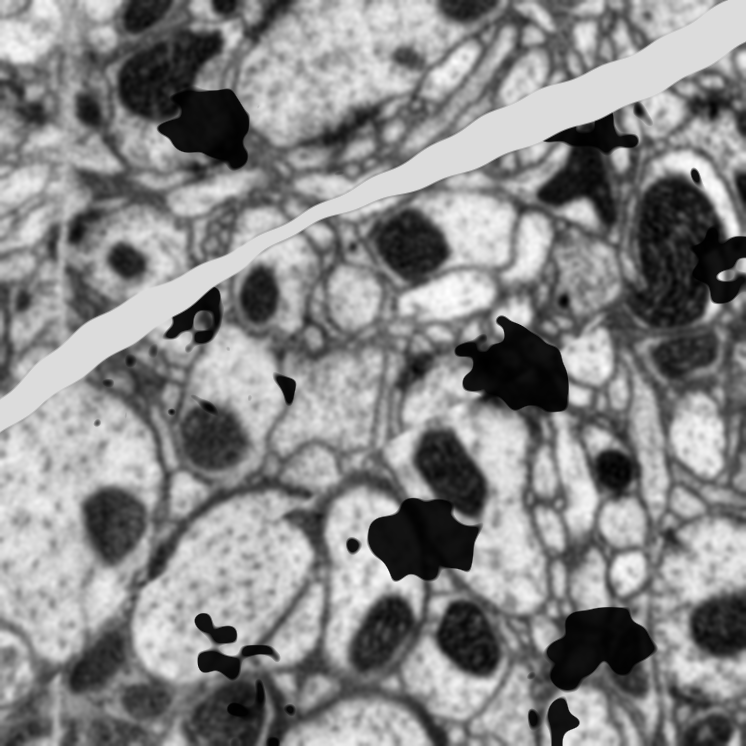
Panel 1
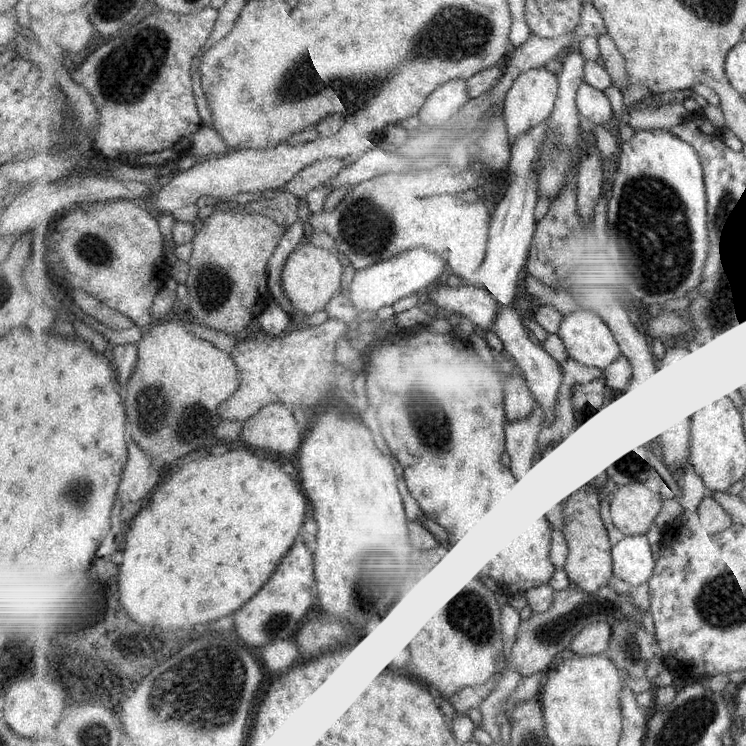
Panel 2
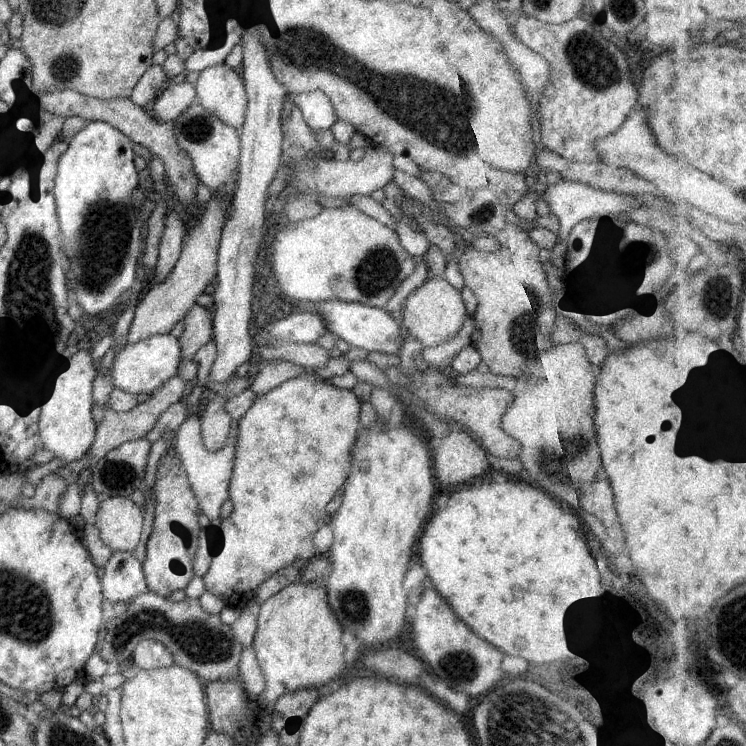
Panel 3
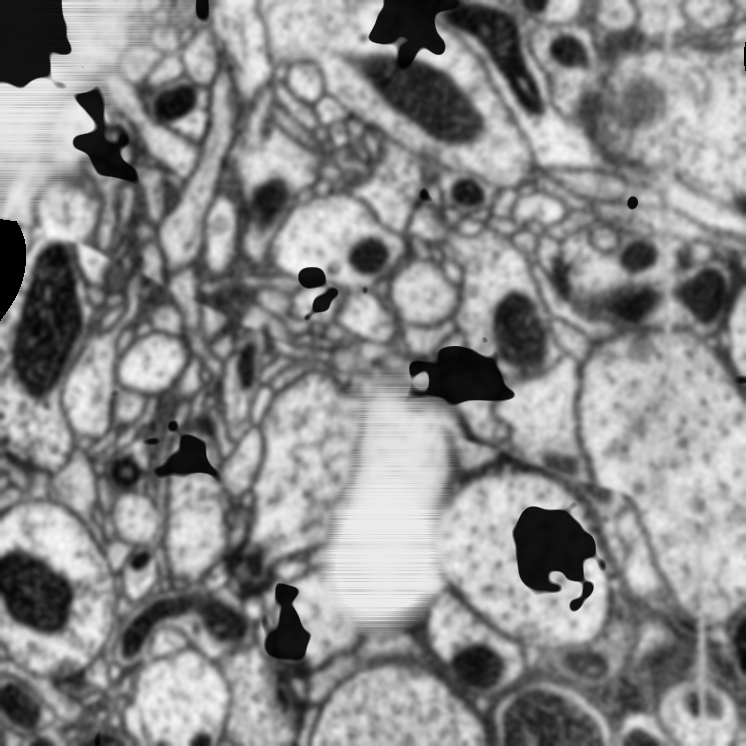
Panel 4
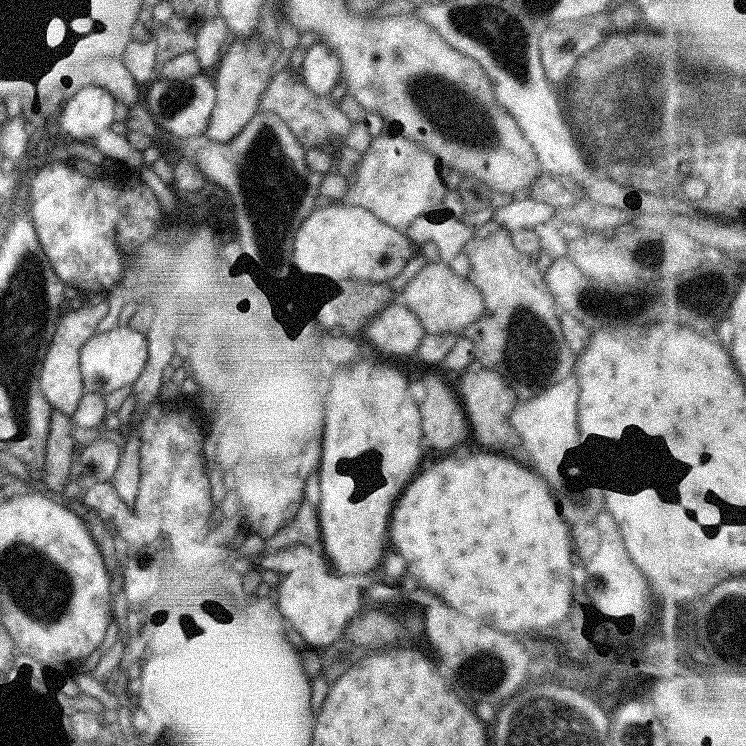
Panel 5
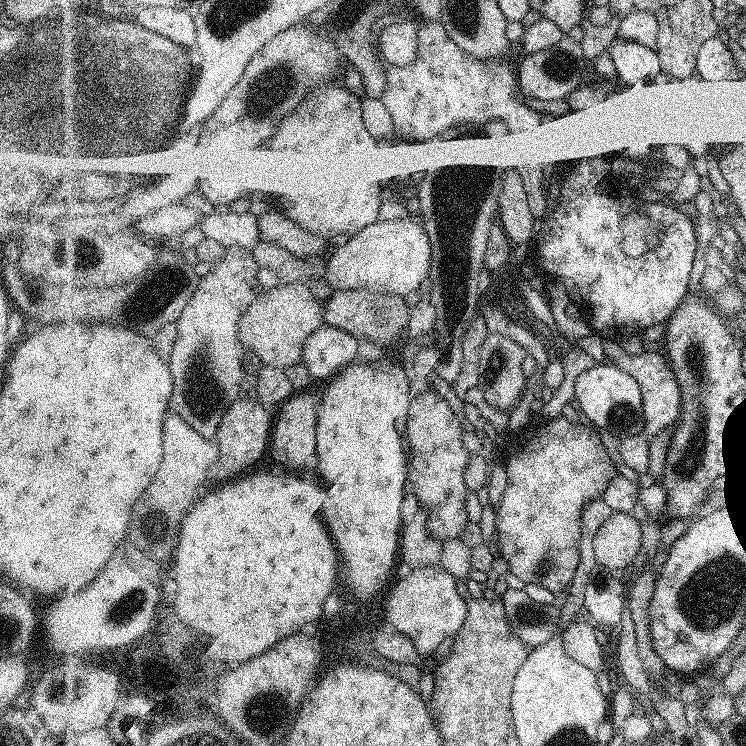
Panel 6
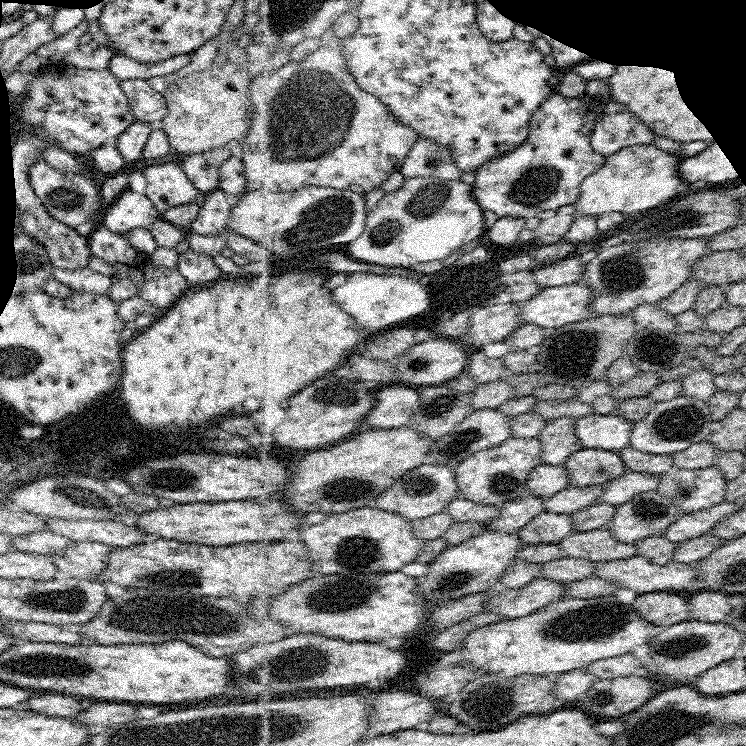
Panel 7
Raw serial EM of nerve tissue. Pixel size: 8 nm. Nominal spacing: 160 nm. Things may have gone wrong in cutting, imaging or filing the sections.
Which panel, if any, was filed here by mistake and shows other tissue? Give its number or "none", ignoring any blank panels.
7

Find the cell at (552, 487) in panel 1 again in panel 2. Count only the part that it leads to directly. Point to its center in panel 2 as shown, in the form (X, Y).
(520, 403)

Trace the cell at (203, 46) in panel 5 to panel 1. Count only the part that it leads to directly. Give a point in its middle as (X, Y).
(522, 83)

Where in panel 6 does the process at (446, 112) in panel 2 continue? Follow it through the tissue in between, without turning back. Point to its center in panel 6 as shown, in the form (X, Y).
(398, 44)

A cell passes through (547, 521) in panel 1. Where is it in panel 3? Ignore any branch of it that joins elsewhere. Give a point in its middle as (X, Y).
(208, 474)

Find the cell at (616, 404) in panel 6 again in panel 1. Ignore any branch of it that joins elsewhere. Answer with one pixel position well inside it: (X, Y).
(587, 355)

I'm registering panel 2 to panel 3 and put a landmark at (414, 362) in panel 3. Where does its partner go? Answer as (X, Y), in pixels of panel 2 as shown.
(318, 327)

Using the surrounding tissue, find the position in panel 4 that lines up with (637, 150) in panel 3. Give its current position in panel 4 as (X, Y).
(624, 157)

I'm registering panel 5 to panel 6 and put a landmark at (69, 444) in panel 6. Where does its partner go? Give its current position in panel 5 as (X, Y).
(671, 426)

